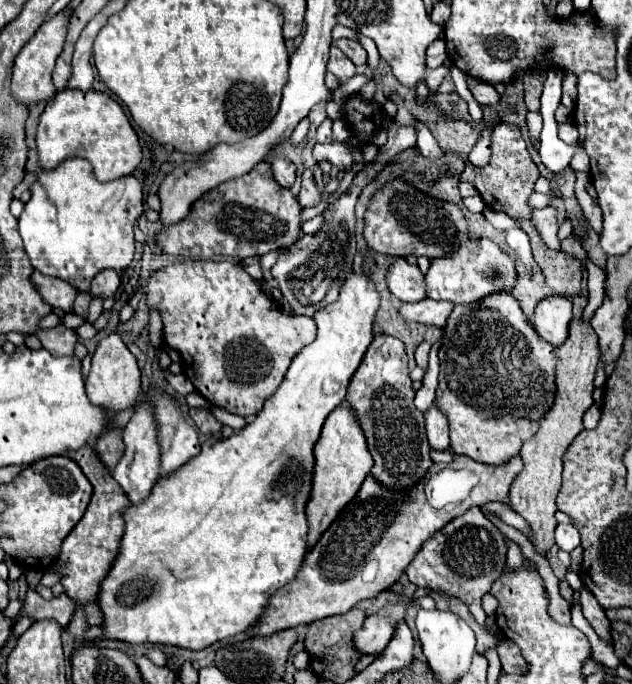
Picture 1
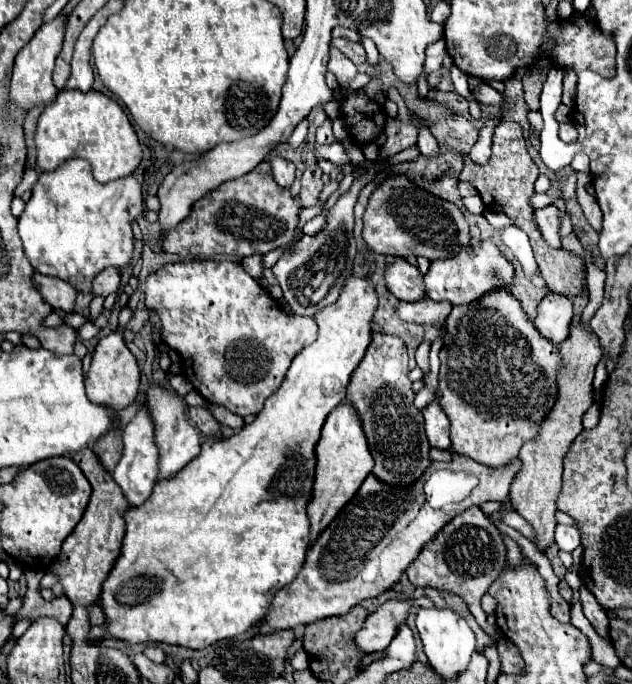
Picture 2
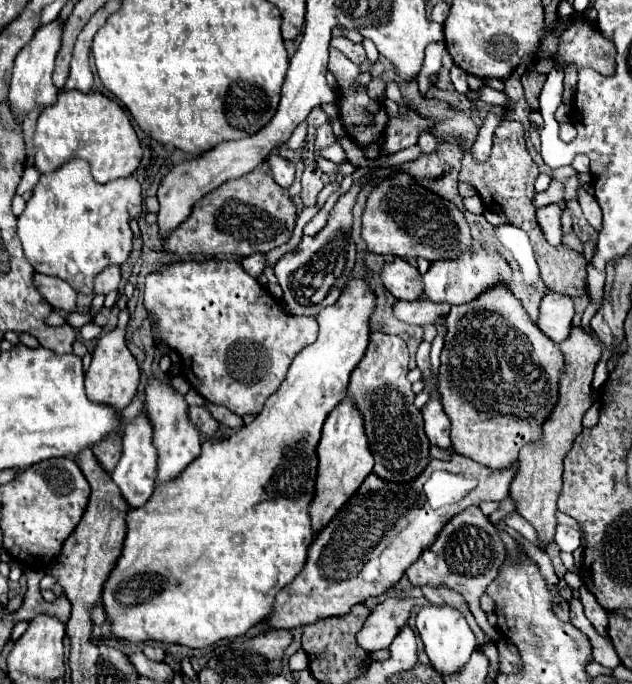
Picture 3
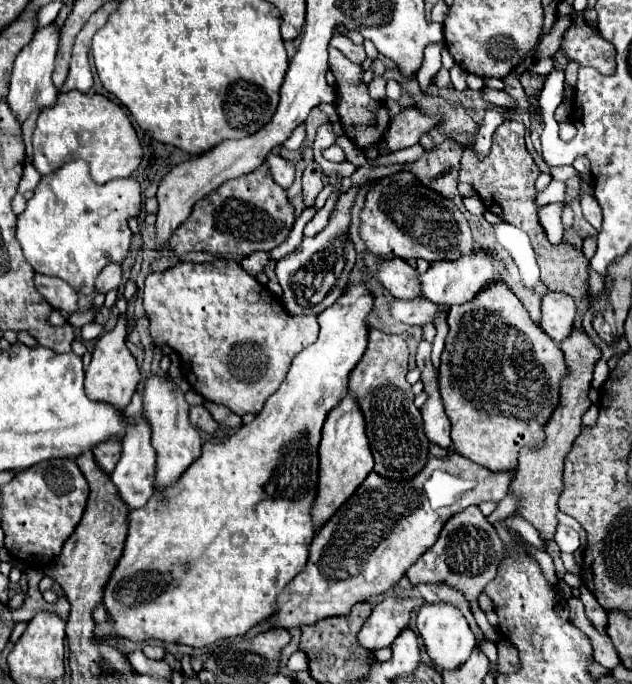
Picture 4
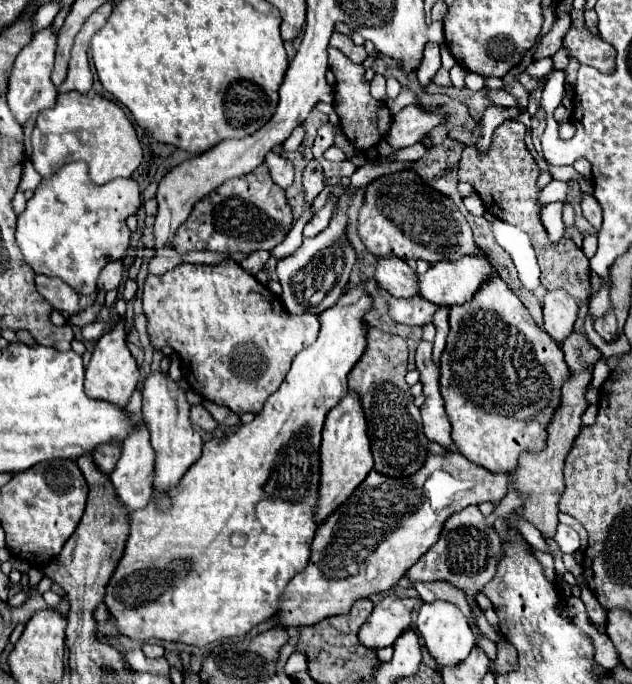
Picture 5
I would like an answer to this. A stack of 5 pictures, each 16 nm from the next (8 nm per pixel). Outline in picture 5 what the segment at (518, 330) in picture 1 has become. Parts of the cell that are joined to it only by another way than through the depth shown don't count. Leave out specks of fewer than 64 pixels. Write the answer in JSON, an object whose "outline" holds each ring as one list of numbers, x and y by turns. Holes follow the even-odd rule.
{"outline":[[490,276,472,300,450,308,450,334,440,358,440,392,452,424,452,440,474,464,494,474,514,474,522,452,542,452,548,424,562,400,562,384,568,378,564,352,530,316,526,306,500,276]]}

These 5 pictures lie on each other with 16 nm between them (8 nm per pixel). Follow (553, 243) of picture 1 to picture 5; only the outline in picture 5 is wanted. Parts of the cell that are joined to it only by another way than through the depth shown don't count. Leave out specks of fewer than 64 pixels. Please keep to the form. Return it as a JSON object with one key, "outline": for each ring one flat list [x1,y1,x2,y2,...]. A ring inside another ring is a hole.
{"outline":[[550,202,542,208,540,212,540,218,542,218,542,224,550,236,552,242,558,242,560,236,564,234,564,222,562,222,562,208,564,208,566,202]]}

